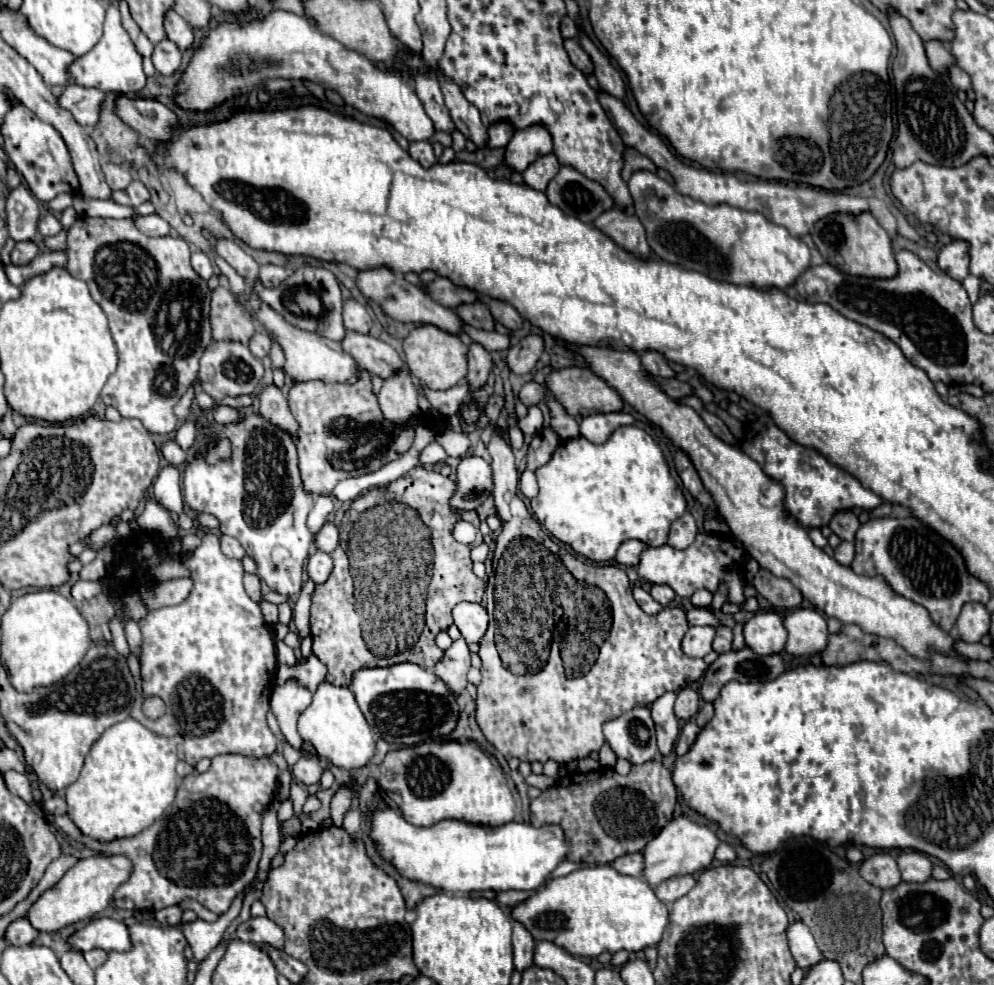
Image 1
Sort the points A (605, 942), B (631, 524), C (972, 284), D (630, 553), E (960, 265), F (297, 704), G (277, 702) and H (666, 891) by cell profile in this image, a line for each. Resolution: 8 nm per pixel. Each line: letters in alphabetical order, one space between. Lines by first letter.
A
B
C
D
E
F G
H

